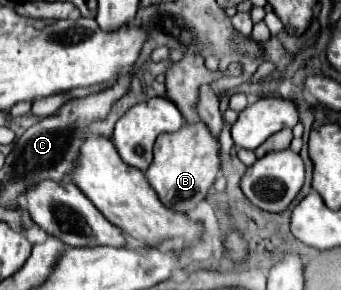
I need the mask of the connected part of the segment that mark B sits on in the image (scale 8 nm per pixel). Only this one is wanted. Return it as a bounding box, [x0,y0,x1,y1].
[145,121,221,213]

